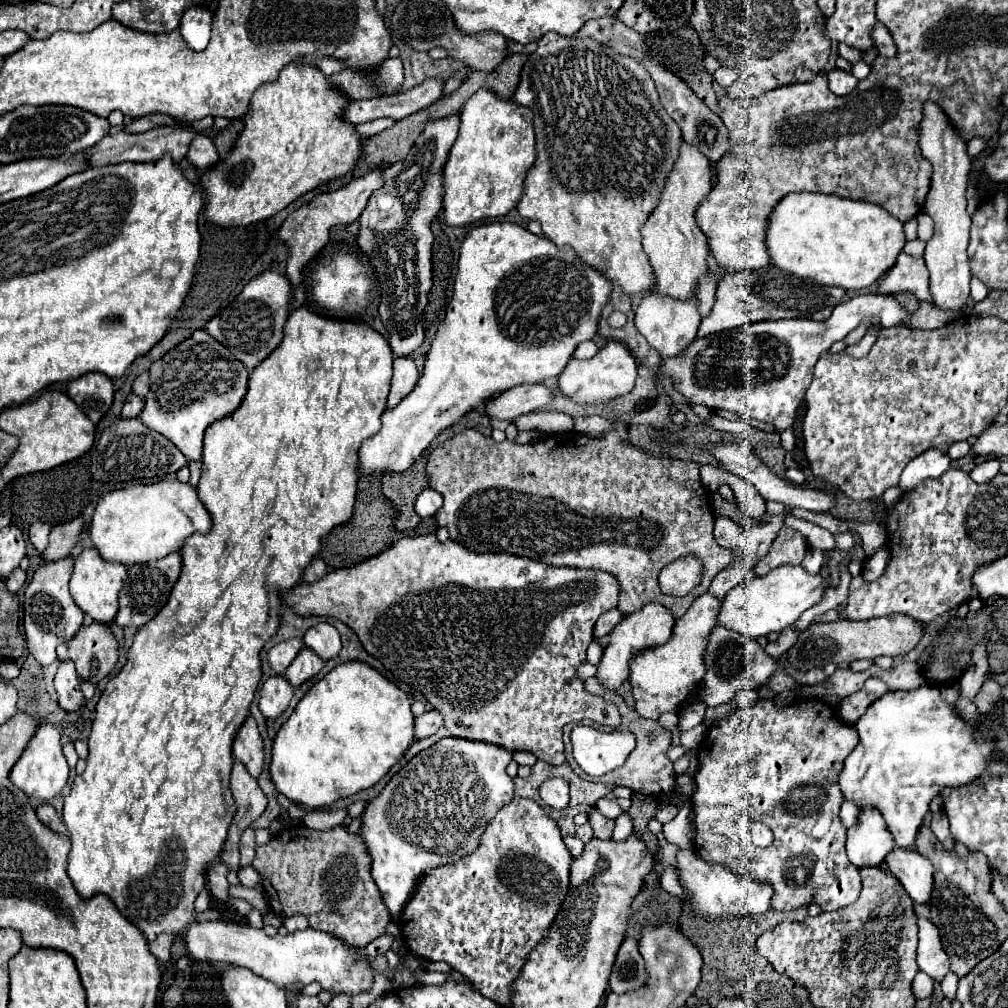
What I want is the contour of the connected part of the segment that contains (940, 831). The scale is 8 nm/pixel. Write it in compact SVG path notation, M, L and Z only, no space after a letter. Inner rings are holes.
M944 812L932 814L932 818L930 818L930 828L932 828L932 832L936 834L936 838L942 842L942 846L946 846L948 850L952 850L954 836L950 834L950 824L948 824L948 818L946 818Z

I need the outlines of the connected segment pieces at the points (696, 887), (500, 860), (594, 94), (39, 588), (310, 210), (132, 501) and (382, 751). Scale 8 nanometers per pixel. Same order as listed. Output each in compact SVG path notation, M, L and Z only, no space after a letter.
M680 850L676 866L680 868L680 884L690 892L694 910L706 918L726 918L726 916L758 916L770 908L772 884L756 880L752 876L732 874L726 866L708 864L694 850Z
M514 796L512 802L508 802L508 806L502 806L502 810L496 812L496 818L492 818L492 822L488 822L488 830L482 834L476 850L472 854L466 854L462 860L458 862L450 862L448 866L440 866L436 870L430 870L428 874L424 874L416 886L416 892L412 894L412 900L406 902L402 914L400 914L400 932L404 938L406 948L410 950L410 954L422 958L422 960L442 960L446 964L452 966L452 970L460 972L464 978L468 978L472 982L472 986L476 988L476 980L516 980L518 974L522 972L522 966L530 954L530 950L540 942L540 938L544 938L544 934L548 932L556 912L560 910L562 900L568 894L568 876L570 876L570 862L572 856L568 852L568 848L562 842L560 836L560 828L558 824L548 816L546 810L542 810L532 798L520 798Z
M556 32L544 34L522 68L514 102L532 108L538 158L528 172L526 190L518 202L520 216L538 220L544 234L558 246L572 246L578 256L618 282L628 296L646 292L654 284L654 270L640 242L640 226L656 208L666 174L676 162L682 142L680 126L660 104L654 82L636 58L600 46L596 64L586 62L586 48L580 38L566 38Z
M62 558L56 562L42 562L34 572L32 580L24 592L24 630L26 644L30 654L42 664L48 666L56 660L56 646L70 640L82 628L84 612L76 606L74 598L68 592L68 580L74 570L72 558Z
M382 164L378 168L368 170L368 174L350 180L348 184L340 186L338 190L332 192L324 192L318 194L314 200L310 200L308 204L304 204L302 208L298 208L296 212L292 212L284 224L278 230L278 238L284 242L284 246L288 248L288 268L286 268L286 276L290 278L292 286L298 286L302 282L302 270L304 266L324 248L324 244L328 242L328 230L336 224L350 224L352 220L356 220L362 210L366 208L368 198L372 196L372 192L376 192L380 186L384 186L384 170L388 168L388 164Z
M162 480L156 484L136 484L122 490L114 490L104 494L94 510L92 524L90 524L90 538L98 554L108 562L120 562L126 566L144 564L152 560L160 560L172 552L180 552L184 540L194 532L208 532L212 522L204 504L196 498L196 490L190 484L180 480Z
M352 660L330 670L298 702L274 738L270 776L294 804L314 810L374 786L406 754L414 738L410 696L376 672Z

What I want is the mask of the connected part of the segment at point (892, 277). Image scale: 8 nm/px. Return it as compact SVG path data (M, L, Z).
M900 254L896 266L876 288L876 294L882 296L890 296L896 292L912 292L920 302L928 302L934 306L932 294L928 294L928 268L922 258L906 258L906 254Z

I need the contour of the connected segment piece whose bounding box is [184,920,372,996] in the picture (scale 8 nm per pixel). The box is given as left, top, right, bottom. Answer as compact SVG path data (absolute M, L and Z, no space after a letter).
M206 920L194 922L186 930L184 938L186 952L196 962L220 962L234 964L252 970L254 974L262 974L266 980L286 986L308 986L312 982L320 982L324 990L332 990L332 994L346 992L356 996L370 988L372 984L372 968L370 962L358 958L358 948L350 948L338 938L318 932L318 930L296 930L292 934L276 934L268 936L262 928L240 926L224 920Z

